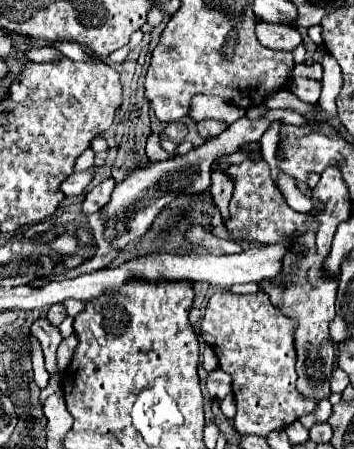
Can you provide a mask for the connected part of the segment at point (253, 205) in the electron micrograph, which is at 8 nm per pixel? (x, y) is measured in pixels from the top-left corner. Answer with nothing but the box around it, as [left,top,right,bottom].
[227,161,311,245]

